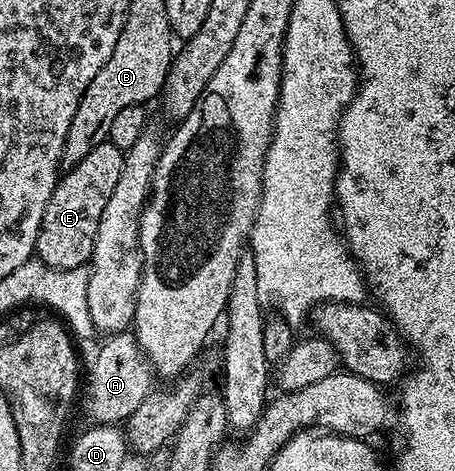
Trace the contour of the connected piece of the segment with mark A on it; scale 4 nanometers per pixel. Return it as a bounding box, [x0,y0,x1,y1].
[82,333,154,426]

